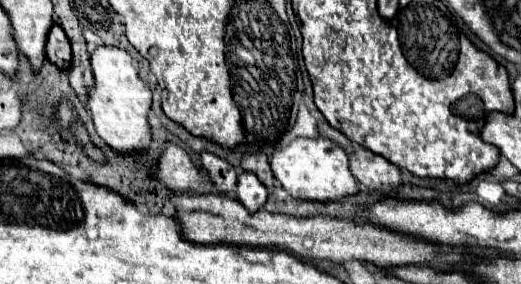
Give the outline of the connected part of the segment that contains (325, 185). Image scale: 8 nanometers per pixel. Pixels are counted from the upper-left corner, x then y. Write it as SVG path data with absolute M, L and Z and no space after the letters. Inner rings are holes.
M295 138L289 146L277 148L271 154L269 164L281 186L301 200L341 200L345 194L357 192L357 182L349 172L349 158L345 150L329 138Z

